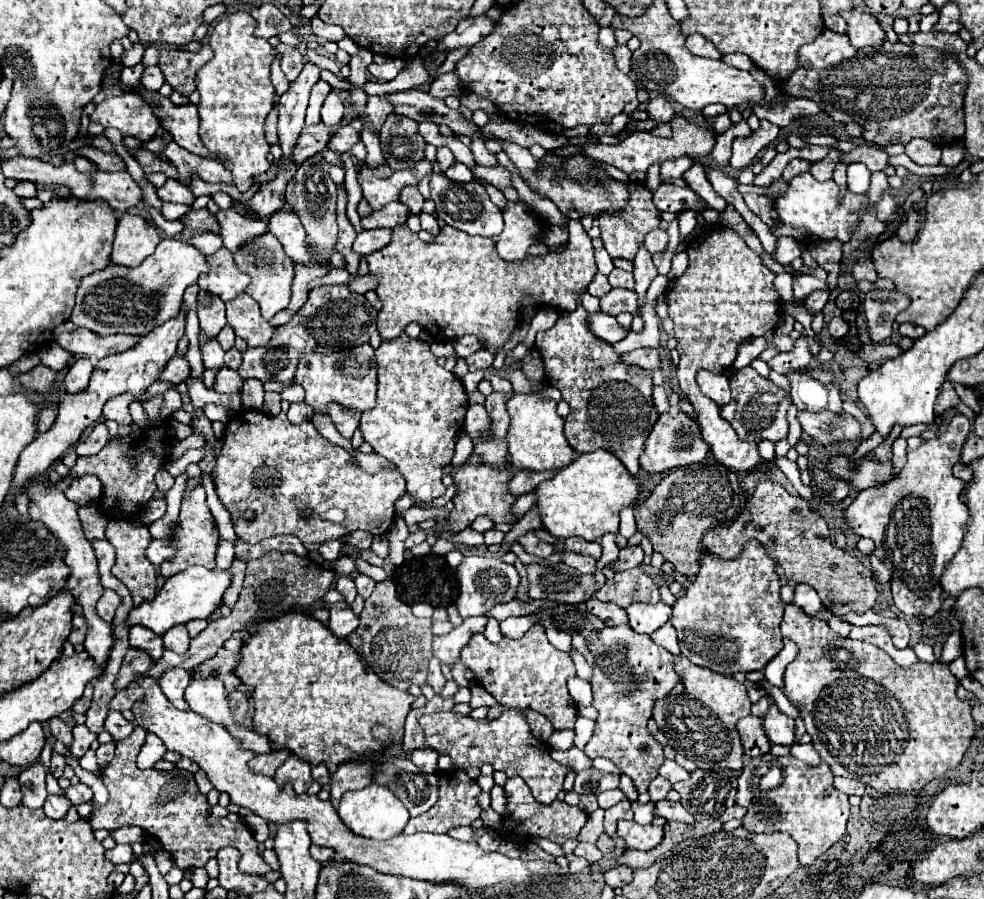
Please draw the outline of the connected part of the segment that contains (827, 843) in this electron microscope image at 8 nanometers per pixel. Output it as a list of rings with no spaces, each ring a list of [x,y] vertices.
[[[767,753],[761,755],[761,759],[749,759],[749,763],[743,767],[739,775],[737,803],[747,809],[747,817],[743,817],[743,827],[751,829],[753,833],[773,833],[779,829],[787,831],[799,845],[801,865],[811,865],[819,855],[827,853],[845,835],[845,823],[849,817],[849,799],[833,787],[831,769],[827,769],[827,765],[823,763],[819,767],[809,767],[793,755],[773,757],[771,753]]]

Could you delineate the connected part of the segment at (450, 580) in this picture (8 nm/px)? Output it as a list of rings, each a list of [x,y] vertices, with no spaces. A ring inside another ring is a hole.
[[[425,555],[425,557],[409,557],[405,563],[393,569],[393,581],[397,587],[397,595],[407,605],[413,603],[429,603],[433,607],[449,607],[459,597],[459,585],[455,571],[447,565],[445,557],[441,555]]]

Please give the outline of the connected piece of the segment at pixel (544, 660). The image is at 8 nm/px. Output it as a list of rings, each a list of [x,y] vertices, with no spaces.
[[[543,625],[531,627],[521,639],[503,637],[497,645],[477,633],[461,649],[461,661],[475,673],[477,683],[485,687],[503,707],[533,709],[545,715],[555,729],[573,729],[577,705],[571,699],[565,681],[575,675],[575,665],[569,653],[555,649],[547,641]]]

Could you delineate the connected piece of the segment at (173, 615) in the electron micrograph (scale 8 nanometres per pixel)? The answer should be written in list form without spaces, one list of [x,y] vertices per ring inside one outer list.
[[[189,567],[185,571],[175,573],[165,581],[161,591],[153,601],[143,601],[139,607],[133,607],[125,625],[131,629],[133,625],[143,625],[157,635],[163,635],[167,629],[179,623],[189,623],[193,619],[209,619],[221,601],[221,595],[231,583],[229,571],[221,569],[205,569],[205,567]]]

